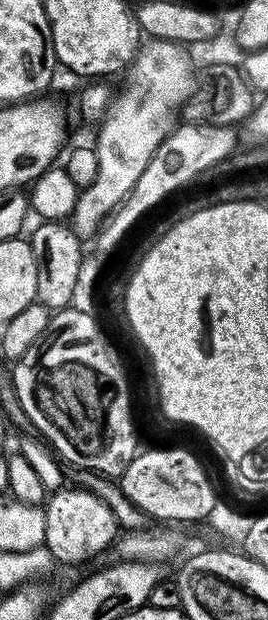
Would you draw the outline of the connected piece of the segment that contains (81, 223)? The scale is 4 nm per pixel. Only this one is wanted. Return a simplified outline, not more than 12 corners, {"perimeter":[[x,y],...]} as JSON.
{"perimeter":[[144,41],[93,142],[80,239],[141,180],[195,90],[188,51]]}

